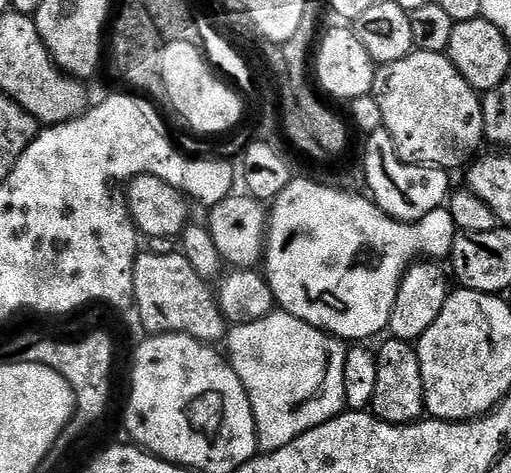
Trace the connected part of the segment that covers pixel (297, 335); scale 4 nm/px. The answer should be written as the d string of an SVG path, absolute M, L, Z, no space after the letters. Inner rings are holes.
M273 311L267 317L245 325L232 325L227 330L227 360L238 375L244 394L256 420L256 436L261 450L286 447L286 443L302 435L307 429L322 424L320 413L328 409L312 409L304 405L320 377L324 377L324 353L330 349L326 334L283 311ZM316 413L316 417L312 417Z

